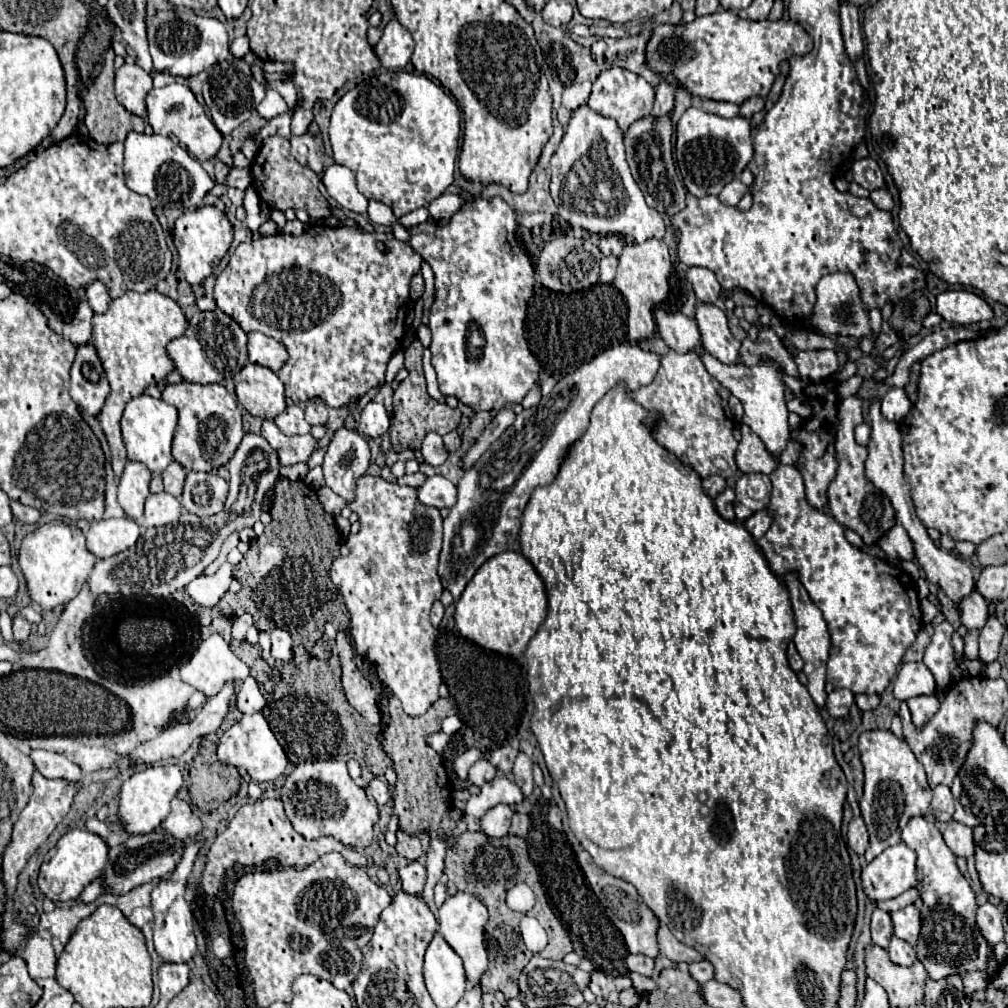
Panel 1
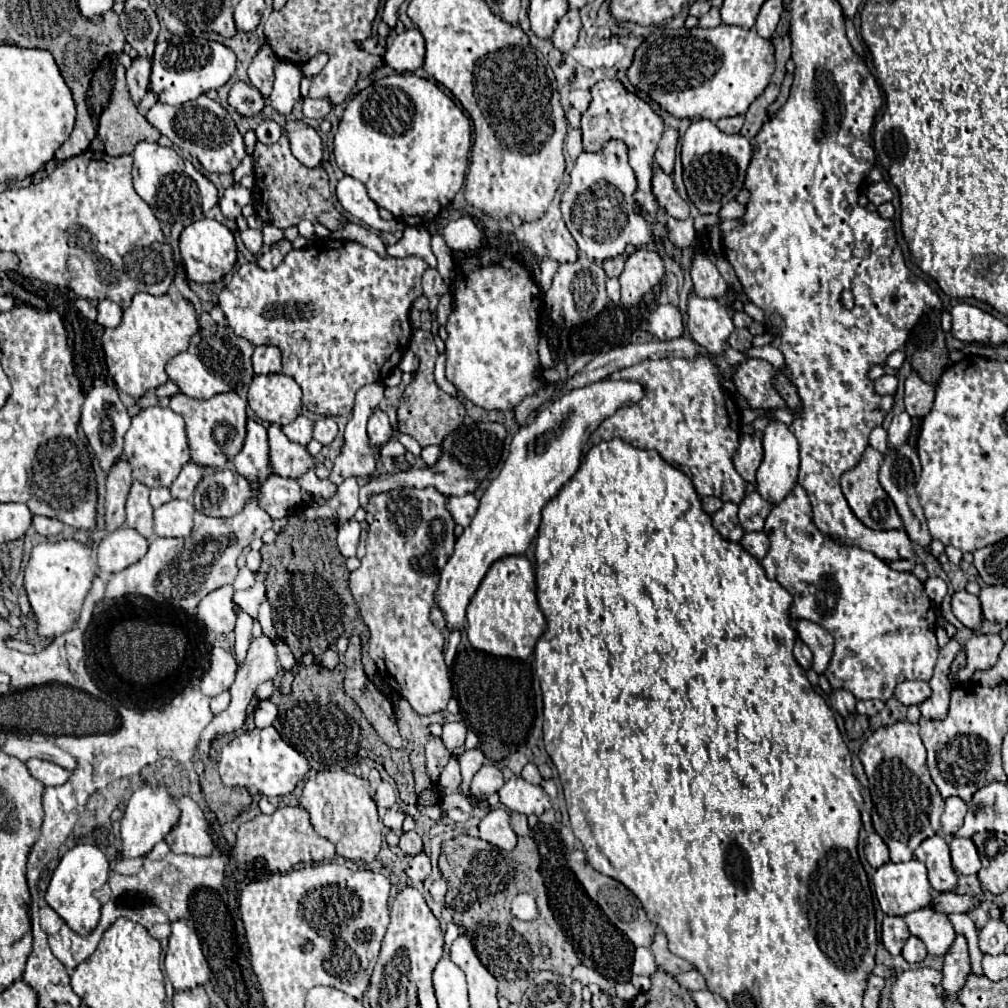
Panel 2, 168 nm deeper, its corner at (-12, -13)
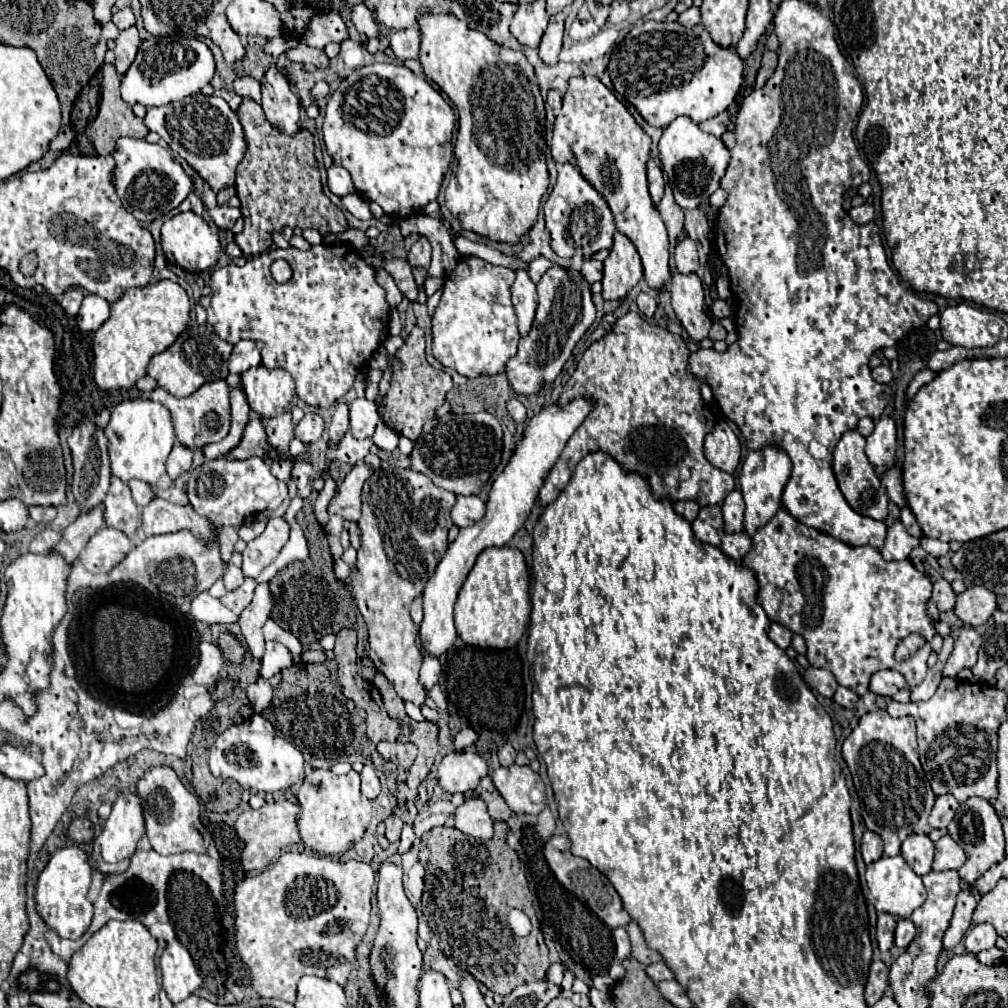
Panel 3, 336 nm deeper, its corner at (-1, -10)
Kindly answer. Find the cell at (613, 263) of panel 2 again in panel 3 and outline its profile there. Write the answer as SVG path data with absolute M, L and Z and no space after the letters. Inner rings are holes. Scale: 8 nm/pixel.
M588 260L588 262L584 262L584 266L582 266L582 276L590 282L590 284L594 284L594 282L600 282L602 280L602 262L598 262L598 260Z

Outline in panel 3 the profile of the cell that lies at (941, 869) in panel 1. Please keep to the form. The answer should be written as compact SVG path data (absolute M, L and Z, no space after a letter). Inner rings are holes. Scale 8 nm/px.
M910 834L902 842L902 858L910 868L918 874L924 876L932 870L932 858L934 858L934 844L926 834Z

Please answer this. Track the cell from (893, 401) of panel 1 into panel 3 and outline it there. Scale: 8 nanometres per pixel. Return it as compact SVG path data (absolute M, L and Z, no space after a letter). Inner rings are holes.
M884 416L878 420L874 432L866 438L866 456L882 476L896 460L896 426L894 420Z

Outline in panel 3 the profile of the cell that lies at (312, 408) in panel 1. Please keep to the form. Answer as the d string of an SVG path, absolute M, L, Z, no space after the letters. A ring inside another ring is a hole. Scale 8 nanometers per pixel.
M306 412L304 418L298 422L298 426L294 428L294 436L304 444L312 444L320 440L322 432L324 432L324 420L314 412Z

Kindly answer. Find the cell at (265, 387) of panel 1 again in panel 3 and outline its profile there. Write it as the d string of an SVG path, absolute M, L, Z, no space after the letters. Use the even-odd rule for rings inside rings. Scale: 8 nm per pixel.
M264 364L242 374L242 388L250 408L266 418L288 412L296 394L290 372L284 368L266 368Z

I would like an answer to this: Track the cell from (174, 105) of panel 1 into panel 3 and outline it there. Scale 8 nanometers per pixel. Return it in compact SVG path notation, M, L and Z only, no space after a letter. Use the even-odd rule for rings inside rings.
M194 94L174 104L156 106L148 110L144 124L148 130L158 132L160 138L166 140L168 146L194 168L198 176L210 184L214 194L234 186L236 166L242 162L246 152L246 136L242 132L238 114L228 106L224 98Z

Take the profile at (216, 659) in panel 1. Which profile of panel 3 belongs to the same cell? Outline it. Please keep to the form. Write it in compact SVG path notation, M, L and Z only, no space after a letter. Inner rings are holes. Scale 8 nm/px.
M200 642L200 662L196 666L196 670L192 672L192 678L196 684L202 686L214 686L214 682L218 680L222 668L222 650L218 644L212 642Z

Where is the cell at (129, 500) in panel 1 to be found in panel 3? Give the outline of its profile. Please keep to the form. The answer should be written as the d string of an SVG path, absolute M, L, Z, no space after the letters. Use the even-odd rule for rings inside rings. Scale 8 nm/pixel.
M118 478L110 480L110 490L104 500L104 522L126 536L134 536L140 524L140 510L130 496L130 488Z

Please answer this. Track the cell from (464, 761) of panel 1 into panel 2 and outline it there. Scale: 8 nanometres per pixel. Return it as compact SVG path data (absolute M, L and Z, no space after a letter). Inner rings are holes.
M471 749L467 753L463 753L459 757L459 765L461 765L461 775L463 775L463 783L461 783L461 793L465 797L469 797L469 783L473 779L473 775L483 767L485 757L479 749Z

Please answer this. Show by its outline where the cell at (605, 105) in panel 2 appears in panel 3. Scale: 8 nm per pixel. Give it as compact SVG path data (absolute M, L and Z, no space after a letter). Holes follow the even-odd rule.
M596 76L570 78L568 90L562 98L562 108L554 120L550 152L554 162L574 164L578 172L594 184L612 210L616 230L628 236L636 246L642 258L644 282L654 290L666 290L672 278L668 268L668 234L656 206L650 200L646 182L650 136Z

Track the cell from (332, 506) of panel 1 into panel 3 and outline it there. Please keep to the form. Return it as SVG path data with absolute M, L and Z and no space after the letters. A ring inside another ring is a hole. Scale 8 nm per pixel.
M380 468L362 488L362 516L358 520L362 548L358 550L358 570L350 574L348 590L368 624L370 660L392 682L396 694L416 706L424 704L426 692L418 682L422 650L416 642L418 628L408 608L424 592L426 580L434 576L438 560L446 554L454 500L456 494L434 486L428 476L412 468Z

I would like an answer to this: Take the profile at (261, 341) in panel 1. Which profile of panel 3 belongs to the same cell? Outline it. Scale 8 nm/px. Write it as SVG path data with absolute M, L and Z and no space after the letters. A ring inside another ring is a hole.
M240 340L234 344L234 352L230 354L228 368L232 374L242 374L252 366L260 364L260 350L252 340Z

